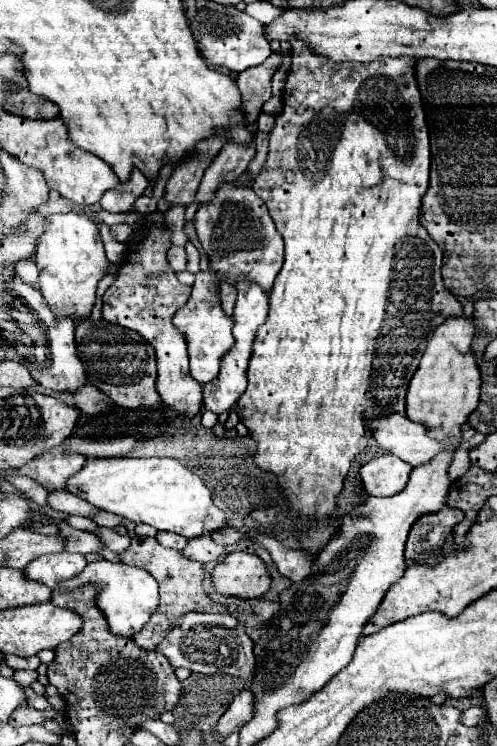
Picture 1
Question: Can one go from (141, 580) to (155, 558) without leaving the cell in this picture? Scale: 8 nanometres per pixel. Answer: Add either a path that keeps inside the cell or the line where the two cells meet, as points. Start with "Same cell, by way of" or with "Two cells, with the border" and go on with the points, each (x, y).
Two cells, with the border (121, 561), (130, 566), (145, 569), (158, 583), (159, 606), (150, 618), (150, 621), (145, 623), (142, 631), (133, 635), (133, 638)

